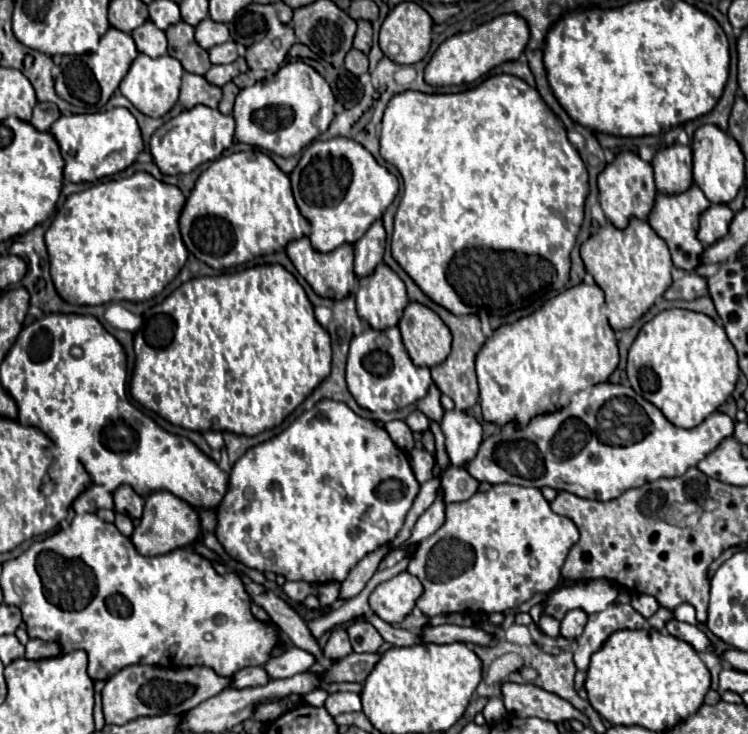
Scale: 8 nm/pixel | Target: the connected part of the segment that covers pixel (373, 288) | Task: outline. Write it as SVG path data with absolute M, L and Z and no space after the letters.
M380 262L370 276L360 278L356 292L356 310L372 328L384 330L396 326L402 310L408 304L408 294L400 276Z

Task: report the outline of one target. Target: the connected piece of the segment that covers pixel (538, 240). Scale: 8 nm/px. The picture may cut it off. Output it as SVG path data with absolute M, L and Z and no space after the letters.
M496 74L486 78L482 84L456 94L424 94L406 90L392 96L382 118L380 154L384 160L388 160L398 168L404 180L404 196L394 216L392 256L436 304L444 306L452 314L476 314L478 310L484 308L494 316L506 316L514 310L524 310L524 308L534 310L544 300L564 290L570 270L570 250L576 242L576 234L584 218L584 202L588 196L588 172L584 168L578 150L570 144L562 122L554 116L554 112L540 98L540 94L532 86L528 86L522 78L510 74Z

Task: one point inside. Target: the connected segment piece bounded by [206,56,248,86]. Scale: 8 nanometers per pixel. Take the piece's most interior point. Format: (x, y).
(218, 75)

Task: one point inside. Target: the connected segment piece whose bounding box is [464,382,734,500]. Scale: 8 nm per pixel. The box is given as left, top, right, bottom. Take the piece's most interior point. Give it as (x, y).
(608, 439)

